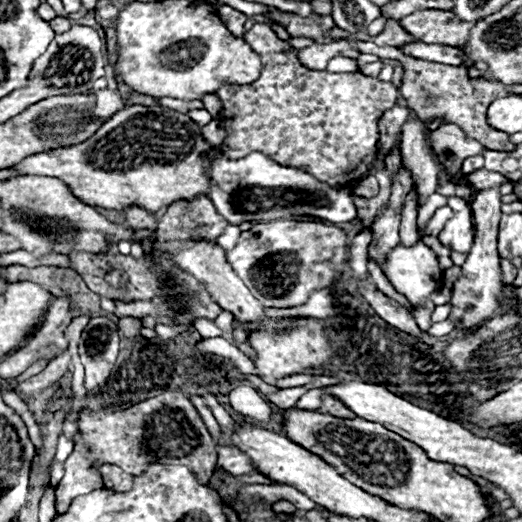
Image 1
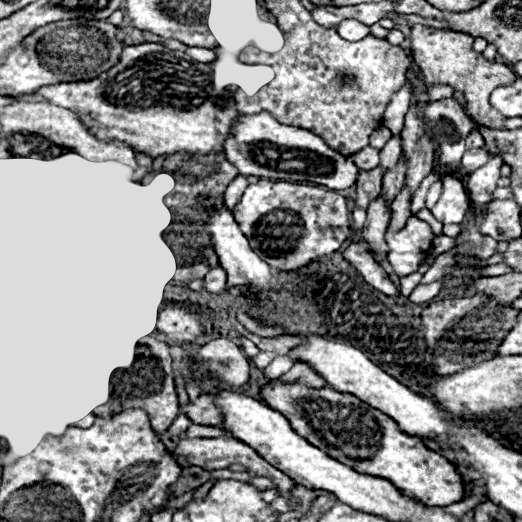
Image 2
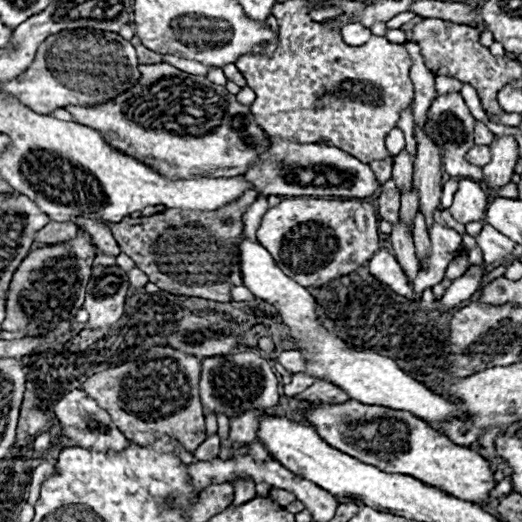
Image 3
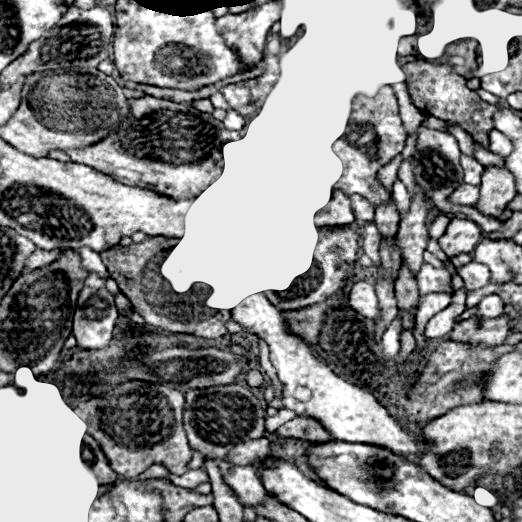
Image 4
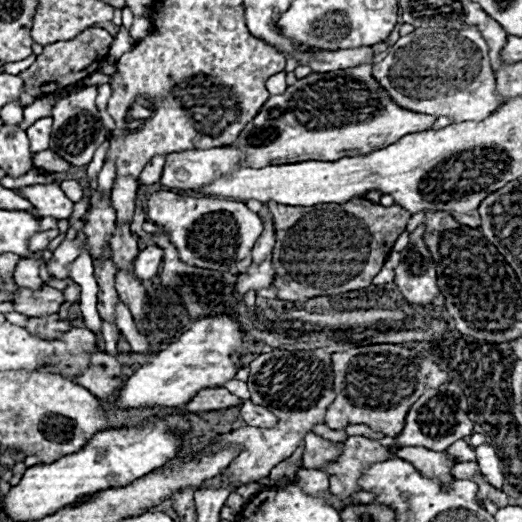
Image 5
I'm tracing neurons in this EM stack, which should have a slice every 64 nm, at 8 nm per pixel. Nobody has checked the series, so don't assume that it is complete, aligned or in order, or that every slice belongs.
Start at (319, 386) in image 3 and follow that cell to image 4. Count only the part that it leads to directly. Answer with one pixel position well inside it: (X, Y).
(302, 428)

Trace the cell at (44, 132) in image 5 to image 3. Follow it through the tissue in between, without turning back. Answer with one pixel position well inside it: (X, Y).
(484, 135)

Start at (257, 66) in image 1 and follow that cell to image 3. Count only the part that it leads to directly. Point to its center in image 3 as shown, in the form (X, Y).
(189, 12)

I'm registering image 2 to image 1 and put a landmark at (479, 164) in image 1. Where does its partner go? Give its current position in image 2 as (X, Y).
(480, 144)

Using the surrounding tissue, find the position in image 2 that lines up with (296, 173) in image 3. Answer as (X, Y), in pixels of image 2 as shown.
(274, 157)

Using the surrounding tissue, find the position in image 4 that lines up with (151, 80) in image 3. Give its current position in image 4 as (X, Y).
(135, 112)

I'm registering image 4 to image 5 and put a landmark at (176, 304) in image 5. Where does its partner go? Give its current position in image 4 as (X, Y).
(335, 338)

